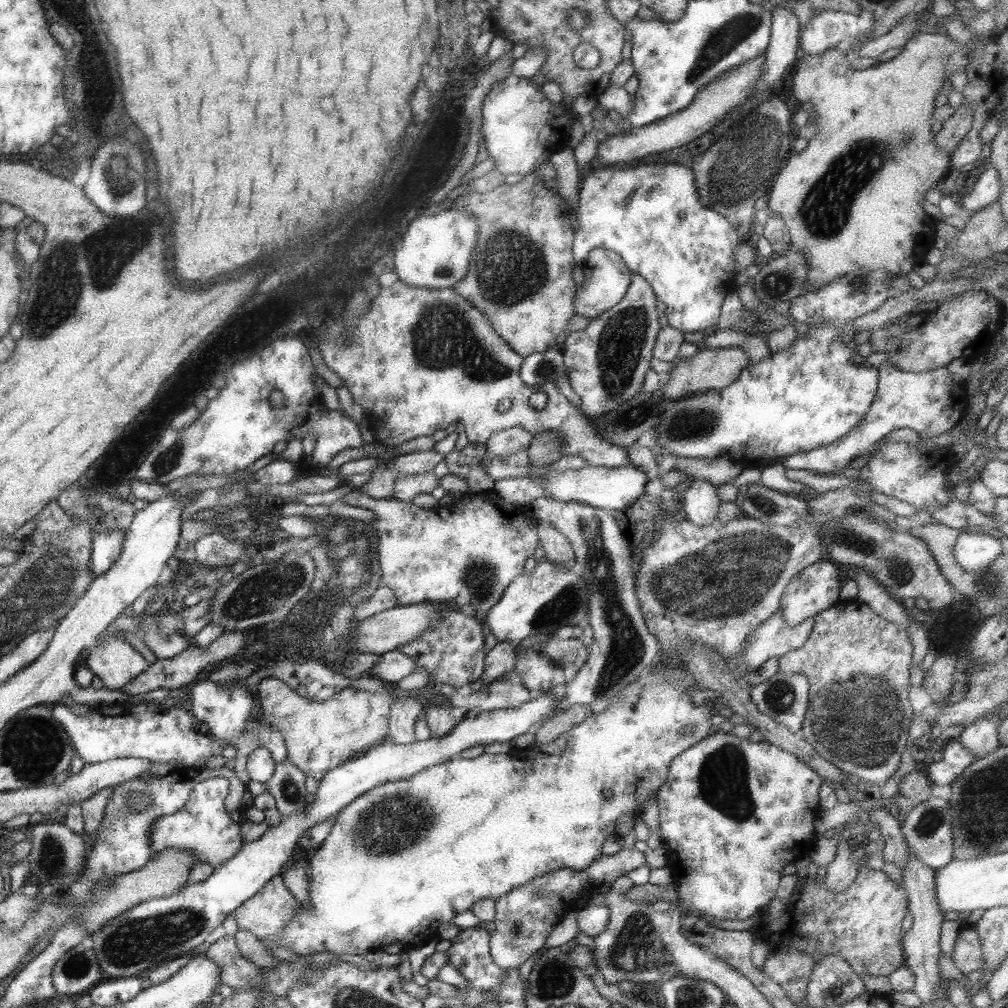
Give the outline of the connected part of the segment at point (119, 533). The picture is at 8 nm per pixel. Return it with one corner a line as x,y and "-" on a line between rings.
100,530
92,535
90,542
91,556
89,569
93,577
100,576
109,570
119,556
119,549
125,530

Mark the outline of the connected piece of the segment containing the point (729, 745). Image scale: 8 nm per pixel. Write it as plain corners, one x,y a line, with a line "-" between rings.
716,732
707,735
703,740
698,740
693,746
686,748
677,754
670,762
666,779
655,792
658,806
658,832
660,833
666,851
666,867
673,874
675,890
679,892
679,898
683,901
681,906
693,908
692,913
703,912
707,918
711,916
715,921
745,920
761,910
774,898
775,889
779,878
784,871
790,869
793,860
810,856
819,837
814,831
814,822
821,813
818,806
818,790
823,779
813,772
804,762
796,756
785,752
776,746
763,741
751,742
728,733

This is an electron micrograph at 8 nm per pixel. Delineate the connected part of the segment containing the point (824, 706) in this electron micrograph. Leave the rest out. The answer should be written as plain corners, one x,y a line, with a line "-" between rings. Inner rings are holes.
858,600
849,603
839,602
829,609
818,612
811,622
811,631
807,641
803,643
801,648
796,648
786,652
777,660
778,671
783,674
800,674
807,679
808,682
808,704
804,719
802,720
799,734
813,747
813,750
824,758
827,762
833,764
838,769
846,772
848,775
856,776
859,780
869,784
884,784
895,771
899,764
899,755
908,747
907,734
908,726
912,722
914,713
907,701
909,690
909,669
911,665
912,646
907,638
907,632
897,626
891,624
883,618
879,618
878,614
871,611
863,602

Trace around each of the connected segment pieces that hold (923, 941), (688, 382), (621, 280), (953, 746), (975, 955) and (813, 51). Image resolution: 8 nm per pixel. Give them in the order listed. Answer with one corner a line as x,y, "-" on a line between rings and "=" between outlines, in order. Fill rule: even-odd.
907,848
908,861
902,871
901,886
905,893
906,910
912,916
910,927
902,932
900,940
903,964
913,975
914,983
910,990
920,998
921,1003
930,1003
932,996
938,991
940,983
937,971
937,958
940,948
938,940
940,937
940,926
943,924
943,913
934,895
934,870
923,866
916,856
911,855
=
729,347
722,349
703,349
691,358
681,358
676,366
670,372
670,375
664,379
662,395
666,401
677,401
685,398
695,392
704,390
719,390
728,384
733,383
741,371
747,366
749,357
741,347
=
604,248
591,249
580,268
583,270
584,281
581,286
576,287
573,297
575,315
587,318
596,317
622,299
629,286
631,272
618,254
=
951,739
944,746
941,759
933,762
924,770
931,785
945,786
951,784
961,771
974,761
974,756
961,746
957,740
=
962,926
949,955
951,962
961,974
981,972
983,959
977,931
974,928
=
831,10
814,14
806,26
800,29
799,48
807,56
819,56
835,48
843,40
851,40
858,34
857,14

